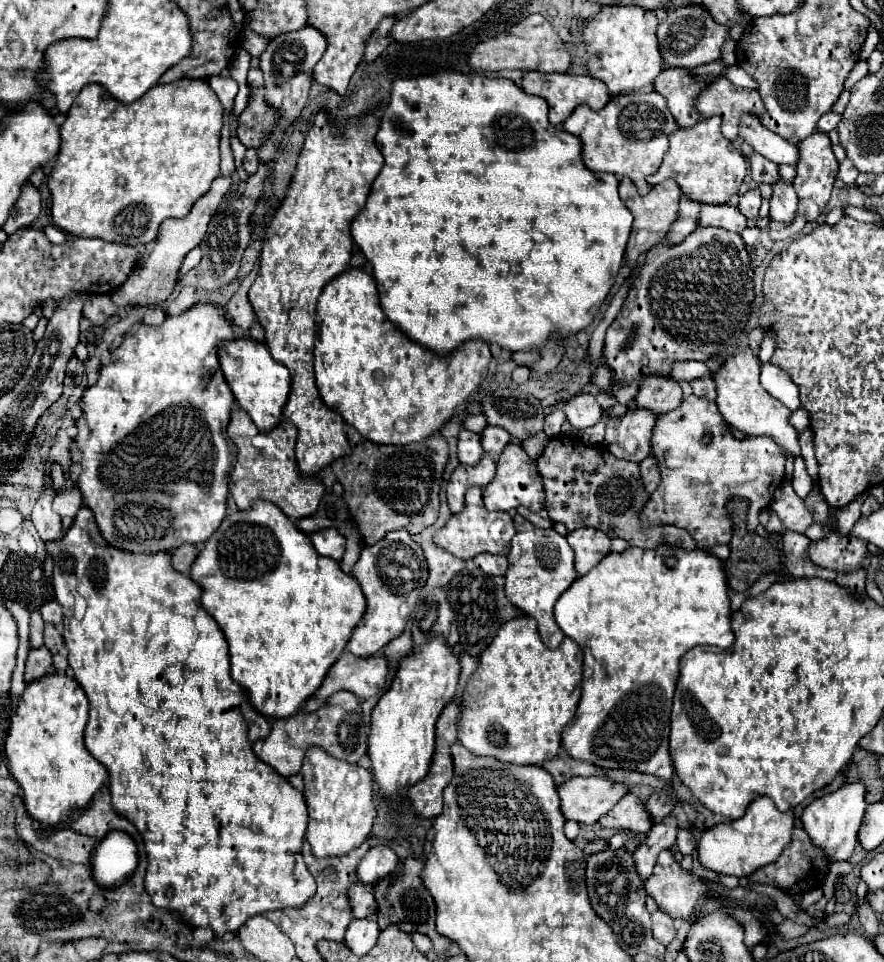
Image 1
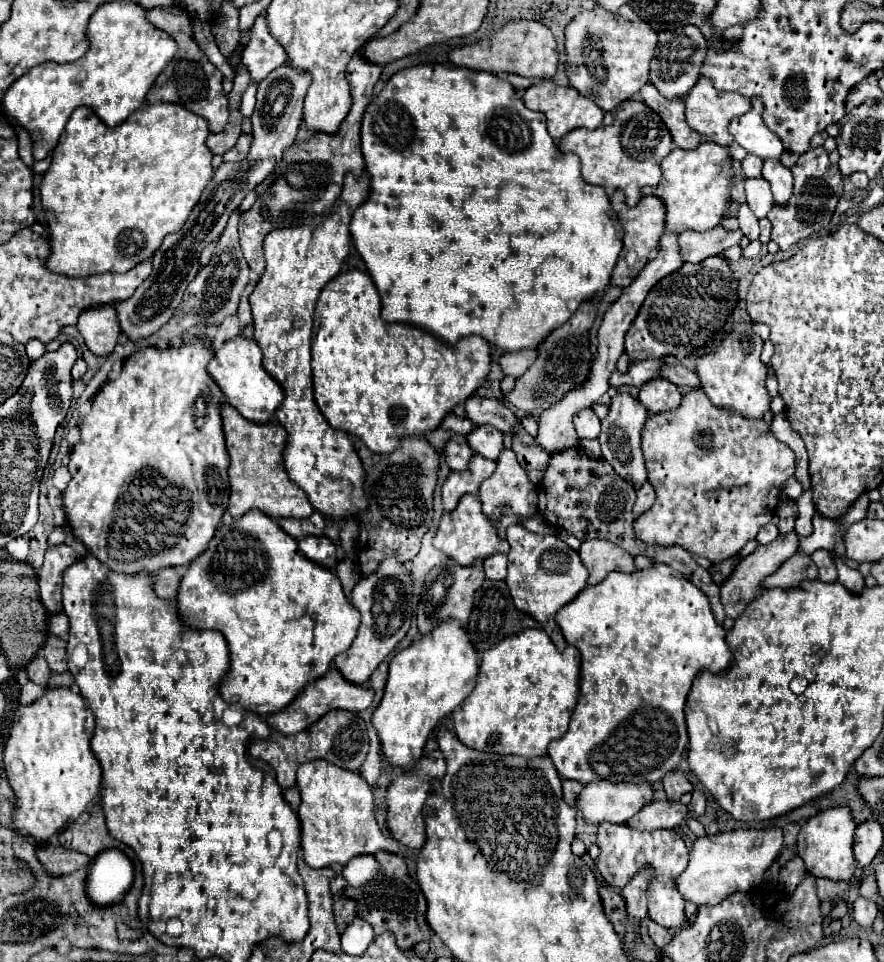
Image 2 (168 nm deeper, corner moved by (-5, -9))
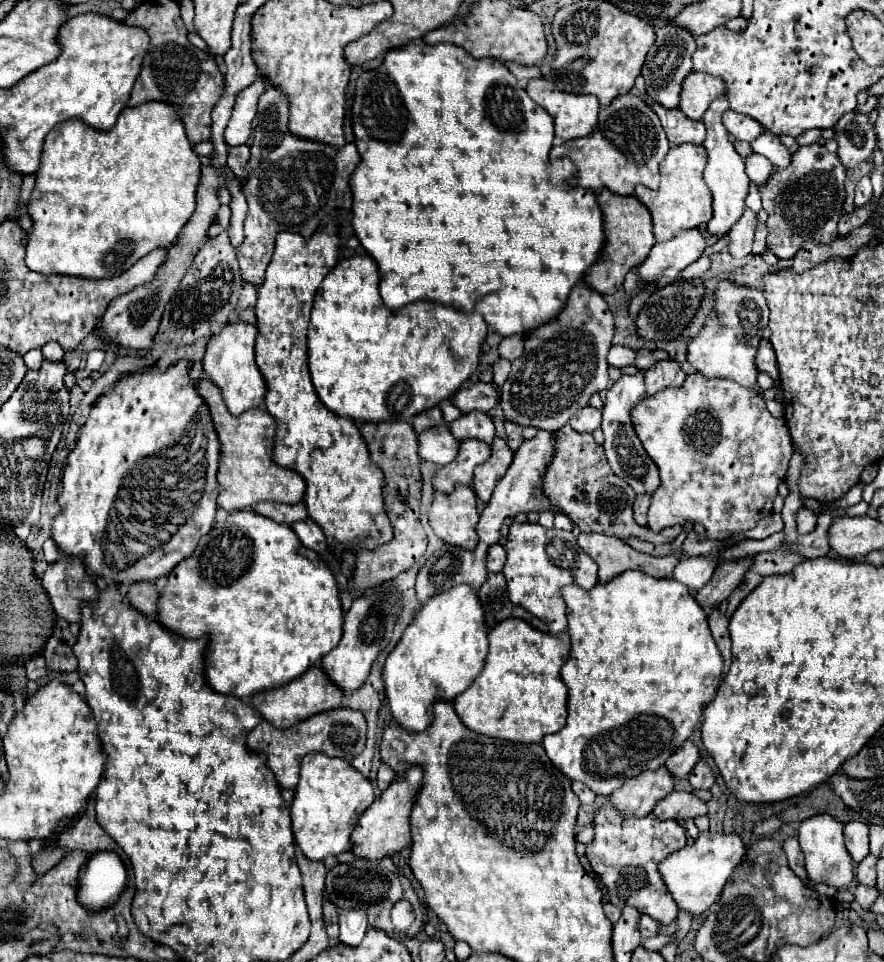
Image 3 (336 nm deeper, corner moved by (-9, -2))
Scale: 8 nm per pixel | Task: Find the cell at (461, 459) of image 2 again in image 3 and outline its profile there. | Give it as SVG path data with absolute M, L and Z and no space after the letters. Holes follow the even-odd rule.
M438 425L432 427L430 431L420 433L418 441L420 441L420 457L436 465L448 465L450 461L456 459L460 451L460 441L454 439L448 425Z

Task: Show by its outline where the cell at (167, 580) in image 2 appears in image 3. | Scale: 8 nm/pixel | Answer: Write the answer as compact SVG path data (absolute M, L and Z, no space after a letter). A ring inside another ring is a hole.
M140 581L140 583L132 583L126 591L130 603L142 611L148 619L156 617L158 615L158 589L156 589L156 583L150 583L150 581Z

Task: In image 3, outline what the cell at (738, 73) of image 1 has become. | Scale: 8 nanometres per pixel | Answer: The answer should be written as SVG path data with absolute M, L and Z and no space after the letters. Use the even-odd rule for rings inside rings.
M730 109L722 115L722 123L734 139L748 141L748 143L752 143L752 139L758 139L766 131L764 125L760 125L754 119L748 119L736 111L730 111Z

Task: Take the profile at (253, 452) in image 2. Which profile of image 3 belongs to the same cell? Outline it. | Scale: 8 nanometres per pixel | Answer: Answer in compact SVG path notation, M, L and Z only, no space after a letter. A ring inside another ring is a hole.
M208 379L198 383L198 391L210 405L212 421L222 443L218 469L218 505L232 513L232 509L250 509L262 501L278 501L288 505L304 501L306 481L294 469L284 469L278 463L274 463L272 449L276 437L276 419L272 419L272 415L268 415L264 407L248 409L238 417L230 415L228 407L224 407L224 399L220 397L220 389Z

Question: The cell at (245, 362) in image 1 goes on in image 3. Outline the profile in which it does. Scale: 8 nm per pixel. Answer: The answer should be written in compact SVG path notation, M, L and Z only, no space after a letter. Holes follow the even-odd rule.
M228 323L218 335L208 341L206 355L204 355L204 373L206 377L222 389L226 407L232 415L240 415L252 407L260 407L266 397L266 381L260 373L256 359L254 359L254 345L256 345L258 329L250 323Z

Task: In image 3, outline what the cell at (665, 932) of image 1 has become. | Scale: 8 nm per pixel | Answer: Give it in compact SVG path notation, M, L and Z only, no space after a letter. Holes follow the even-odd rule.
M642 915L642 917L640 917L642 937L656 937L658 929L660 929L660 923L656 923L652 917L648 917L648 915Z

